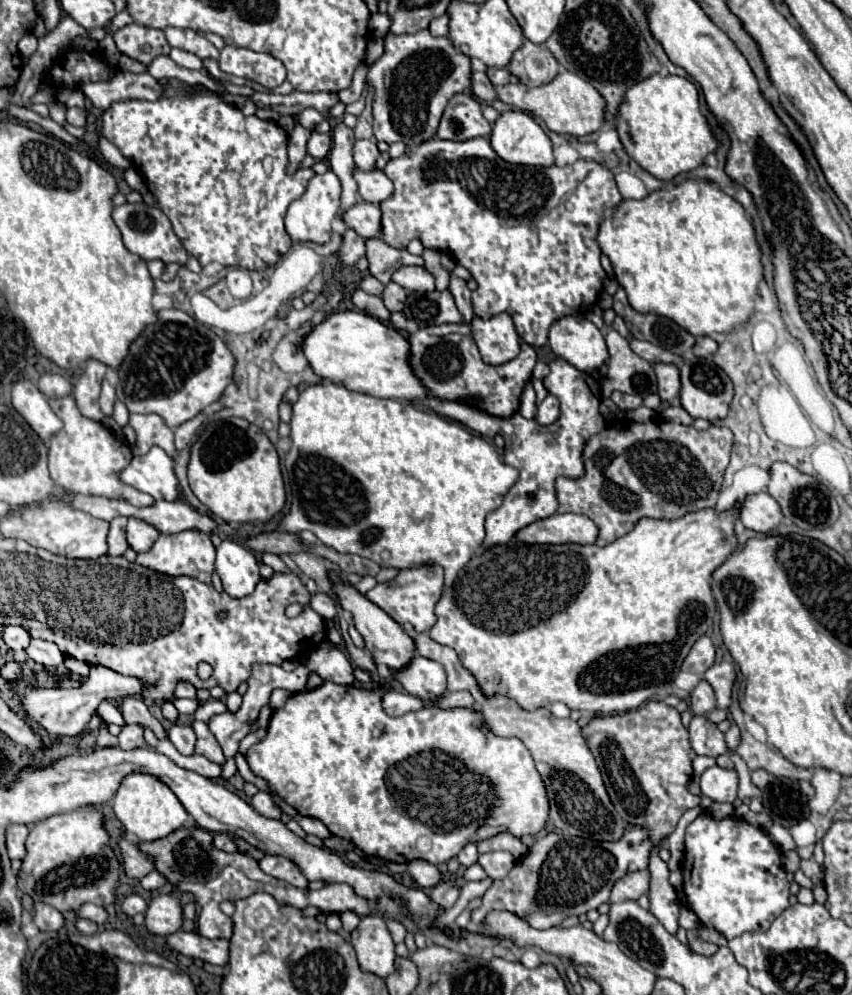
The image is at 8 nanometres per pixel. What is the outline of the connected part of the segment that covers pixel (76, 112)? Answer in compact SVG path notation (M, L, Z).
M68 108L66 122L72 126L84 126L86 124L86 112L82 108Z

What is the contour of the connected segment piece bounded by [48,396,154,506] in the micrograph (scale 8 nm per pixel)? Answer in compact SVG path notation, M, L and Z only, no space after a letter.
M74 396L50 398L48 402L54 414L58 414L58 418L64 422L64 428L50 440L48 448L50 478L58 488L66 488L84 496L126 500L134 502L136 506L148 506L150 502L154 502L150 494L142 494L140 490L134 490L132 486L126 486L118 480L118 474L120 470L124 470L124 464L130 464L132 460L132 450L126 442L122 442L122 438L114 436L114 432L100 422L90 422L88 418L82 418L82 414L78 414L78 408L74 406Z

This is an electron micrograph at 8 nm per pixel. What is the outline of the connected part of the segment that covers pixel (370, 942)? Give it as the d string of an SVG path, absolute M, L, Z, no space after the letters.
M376 914L364 916L358 928L352 932L350 942L356 950L356 958L362 970L378 974L380 978L386 978L394 972L394 942L384 918Z

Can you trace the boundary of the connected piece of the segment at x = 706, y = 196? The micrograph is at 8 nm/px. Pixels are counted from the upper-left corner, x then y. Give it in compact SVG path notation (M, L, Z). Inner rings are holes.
M686 180L682 186L666 192L666 196L664 192L654 192L646 200L624 200L618 210L624 210L626 218L616 220L616 216L612 216L604 220L598 244L610 258L616 280L626 290L634 310L666 316L694 336L710 336L714 332L728 334L750 320L764 278L764 266L760 262L760 246L752 220L740 202L706 180Z

